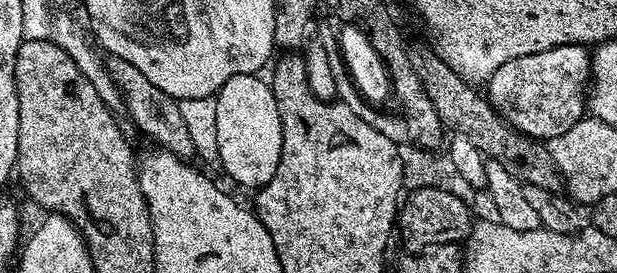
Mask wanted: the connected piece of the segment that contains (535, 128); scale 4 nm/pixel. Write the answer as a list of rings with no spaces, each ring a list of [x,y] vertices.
[[[563,44],[514,62],[502,62],[486,81],[488,103],[510,127],[541,142],[557,140],[586,116],[586,85],[590,80],[590,52],[582,44]]]

